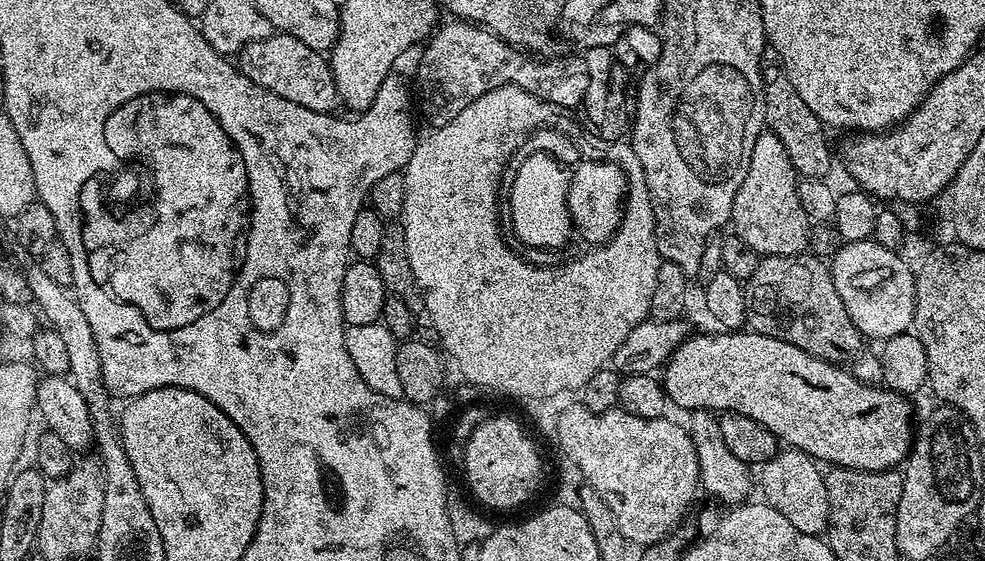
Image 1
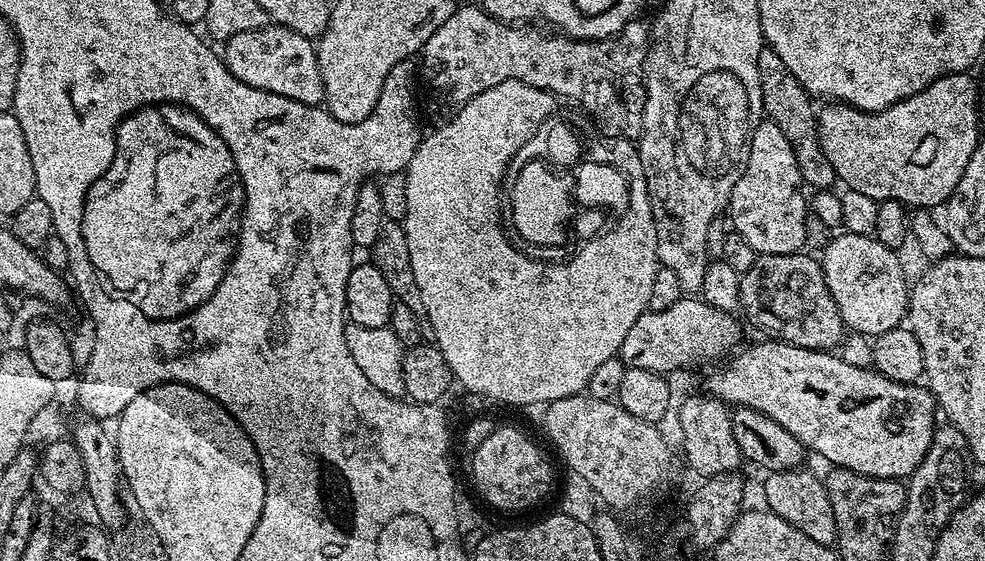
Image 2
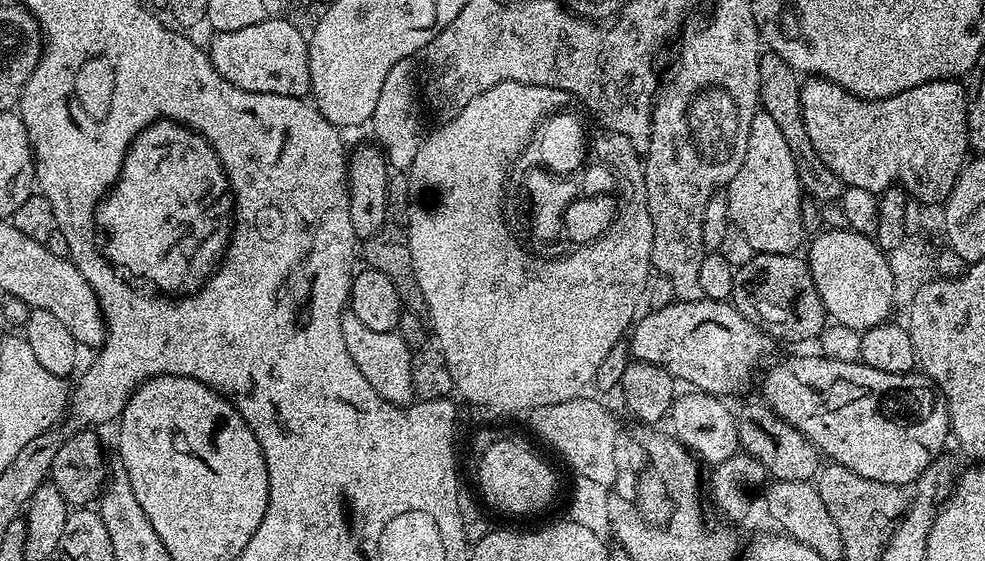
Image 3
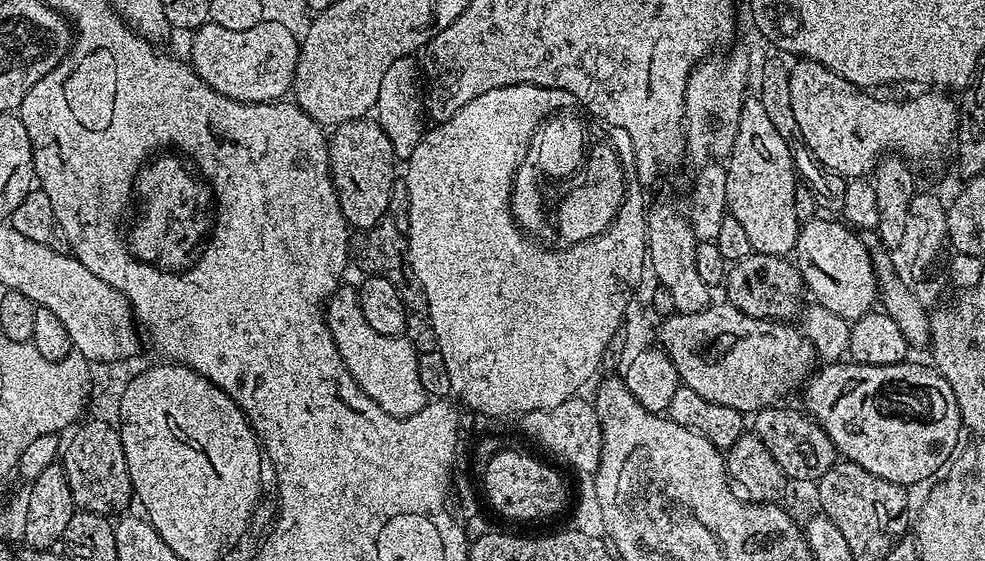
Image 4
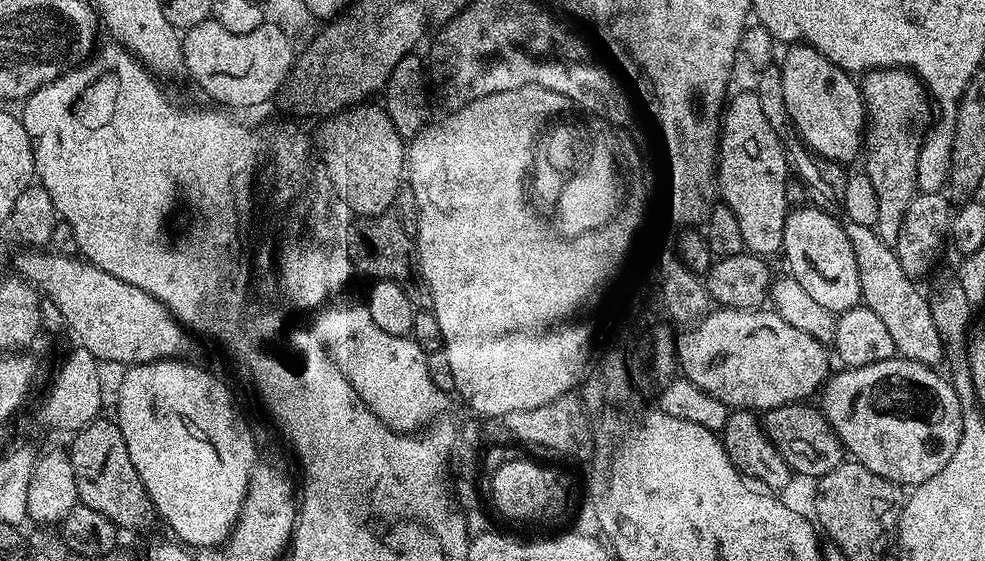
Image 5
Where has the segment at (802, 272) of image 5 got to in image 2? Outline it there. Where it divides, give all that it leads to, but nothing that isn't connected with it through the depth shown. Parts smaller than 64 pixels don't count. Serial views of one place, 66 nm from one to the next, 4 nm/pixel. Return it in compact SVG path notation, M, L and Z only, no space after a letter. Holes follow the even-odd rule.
M846 231L833 235L822 251L822 267L826 286L834 298L834 306L838 306L845 329L875 338L905 323L910 284L901 257L875 235L863 236Z

